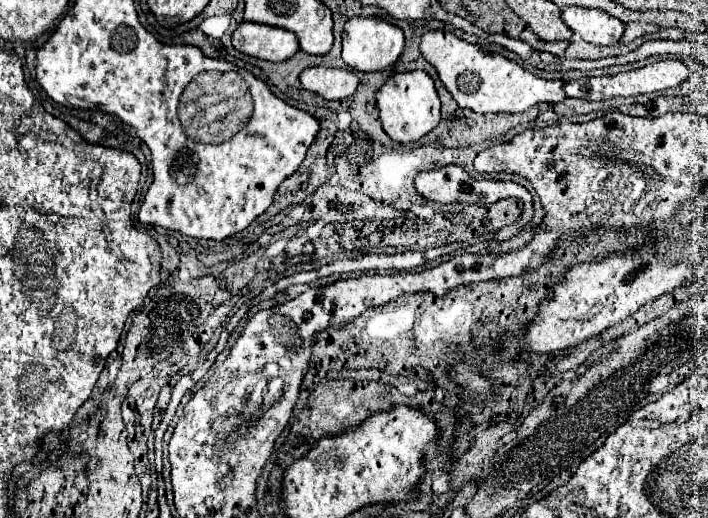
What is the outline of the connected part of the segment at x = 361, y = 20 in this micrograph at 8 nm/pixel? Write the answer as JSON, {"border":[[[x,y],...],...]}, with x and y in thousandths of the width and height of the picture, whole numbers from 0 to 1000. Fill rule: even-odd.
{"border":[[[499,31],[487,42],[484,50],[484,100],[482,112],[484,120],[499,131],[499,135],[510,135],[510,139],[527,139],[527,135],[544,135],[547,127],[558,124],[558,116],[566,108],[569,100],[569,58],[558,46],[549,46],[541,35],[532,31]]]}

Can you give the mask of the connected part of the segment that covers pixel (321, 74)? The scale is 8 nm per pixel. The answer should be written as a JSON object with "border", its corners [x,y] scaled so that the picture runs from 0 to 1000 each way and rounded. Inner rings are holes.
{"border":[[[442,127],[425,139],[425,166],[459,193],[484,193],[501,178],[507,151],[496,135]]]}

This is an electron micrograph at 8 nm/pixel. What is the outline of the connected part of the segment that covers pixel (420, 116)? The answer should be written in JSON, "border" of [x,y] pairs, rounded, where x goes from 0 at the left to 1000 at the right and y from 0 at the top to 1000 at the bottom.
{"border":[[[581,135],[581,139],[558,139],[547,147],[547,154],[532,178],[532,208],[535,208],[541,251],[549,259],[549,266],[558,274],[578,278],[592,270],[620,239],[623,197],[606,143],[597,135]]]}

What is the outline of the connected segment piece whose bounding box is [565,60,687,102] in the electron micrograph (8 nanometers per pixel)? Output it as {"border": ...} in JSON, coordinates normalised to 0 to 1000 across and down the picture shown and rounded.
{"border":[[[934,116],[925,124],[914,124],[900,135],[877,139],[869,147],[835,147],[835,151],[818,151],[798,158],[798,178],[806,189],[823,189],[823,193],[860,193],[869,185],[897,185],[897,181],[911,181],[911,178],[931,178],[942,174],[951,166],[959,166],[970,151],[970,127],[962,116]]]}

